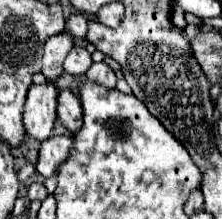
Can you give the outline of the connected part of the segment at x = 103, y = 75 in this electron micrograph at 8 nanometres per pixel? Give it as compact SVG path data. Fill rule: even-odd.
M106 62L92 64L88 68L88 72L86 72L86 78L92 80L92 82L98 82L98 84L104 84L106 88L114 88L116 86L116 76L114 76L112 68Z

